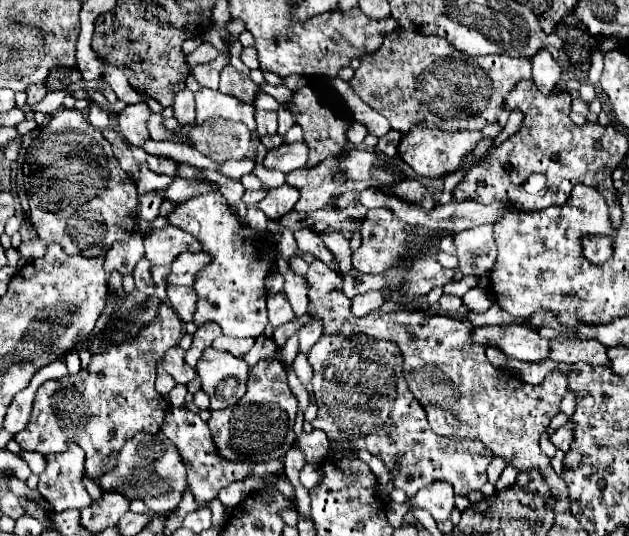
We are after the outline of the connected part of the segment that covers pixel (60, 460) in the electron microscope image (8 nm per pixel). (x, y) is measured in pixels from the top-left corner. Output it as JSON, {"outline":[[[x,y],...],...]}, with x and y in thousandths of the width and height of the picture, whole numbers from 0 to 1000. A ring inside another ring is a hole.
{"outline":[[[111,826],[111,838],[105,838],[102,845],[83,845],[73,849],[73,875],[64,886],[64,901],[60,901],[60,916],[70,924],[73,935],[79,935],[86,942],[86,953],[105,953],[105,950],[134,950],[146,938],[130,894],[134,894],[134,841],[121,830]]]}

